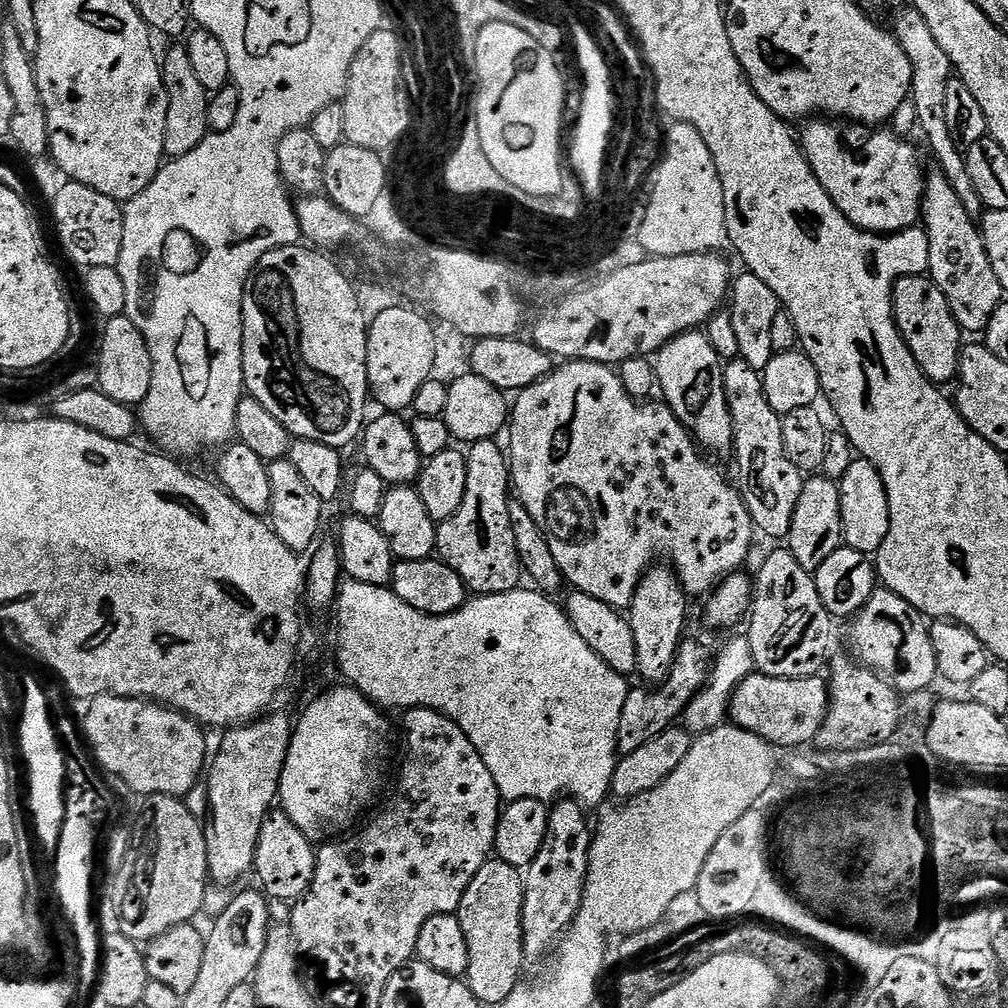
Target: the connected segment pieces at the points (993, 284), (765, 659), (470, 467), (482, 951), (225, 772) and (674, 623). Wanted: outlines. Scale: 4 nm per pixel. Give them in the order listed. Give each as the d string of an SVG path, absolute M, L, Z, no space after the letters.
M940 170L929 171L924 182L922 227L930 238L930 262L927 275L940 287L942 294L946 294L946 302L950 302L950 310L961 329L965 333L983 333L990 320L994 318L994 312L1005 303L1006 289L1002 286L1002 282L998 282L998 274L994 274L990 266L990 258L986 254L984 238L977 221L966 212L961 198L958 198L958 194L954 192L954 186Z
M787 547L776 548L760 564L760 573L755 573L752 591L752 606L747 617L746 635L752 651L752 663L755 671L774 678L806 678L817 675L820 667L830 660L828 651L832 648L832 617L822 606L822 598L818 598L816 577L811 572L802 570L798 558L789 552Z
M495 439L471 445L466 455L466 498L458 514L439 521L435 555L464 579L469 593L489 596L521 587L522 569L510 530L510 461Z
M490 858L474 874L474 882L466 886L462 902L454 915L462 926L462 935L468 947L468 989L481 1005L494 1006L506 1002L510 994L522 982L526 957L522 934L522 902L524 901L524 878L521 869Z
M275 712L227 729L206 772L208 811L212 818L212 825L209 823L206 828L208 874L220 886L231 886L253 871L262 826L280 795L282 766L290 750L294 720L284 712Z
M653 566L645 572L634 590L632 604L626 609L630 630L634 630L634 646L638 646L636 672L641 681L658 686L670 674L674 658L685 639L684 623L688 620L690 597L680 585L680 577L668 566Z

